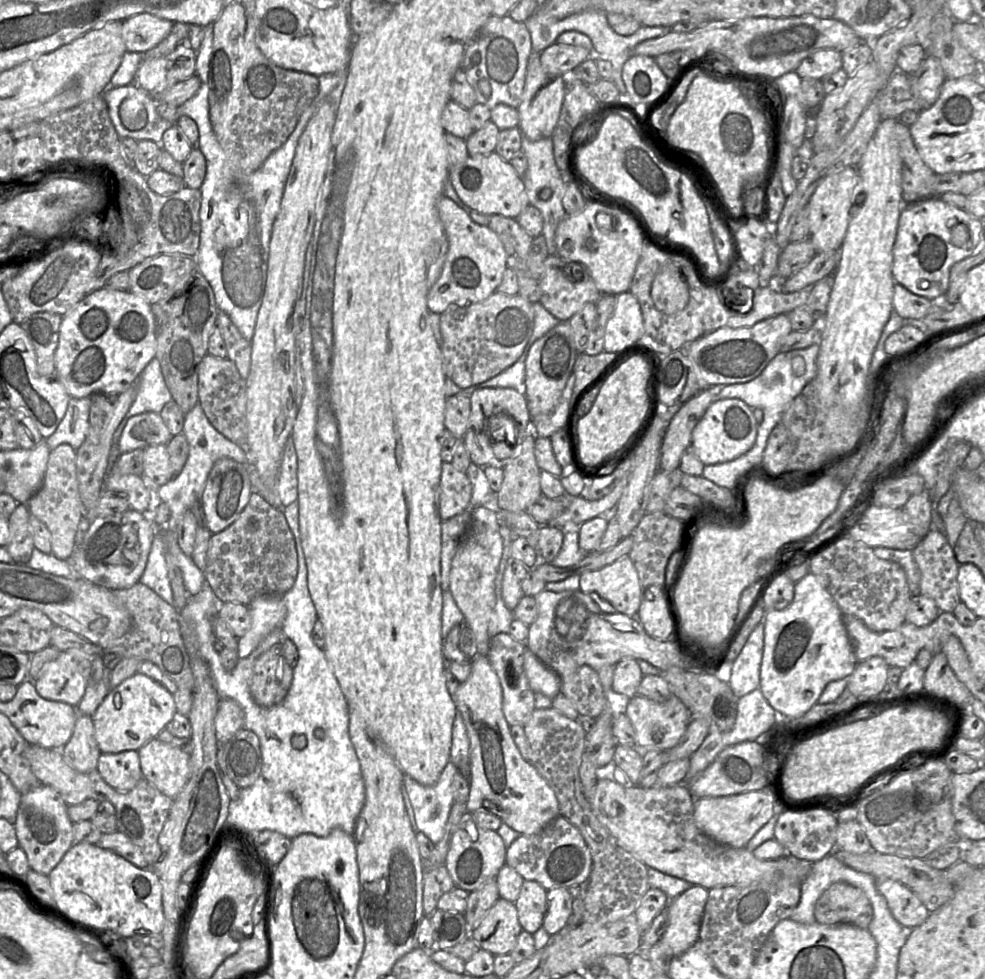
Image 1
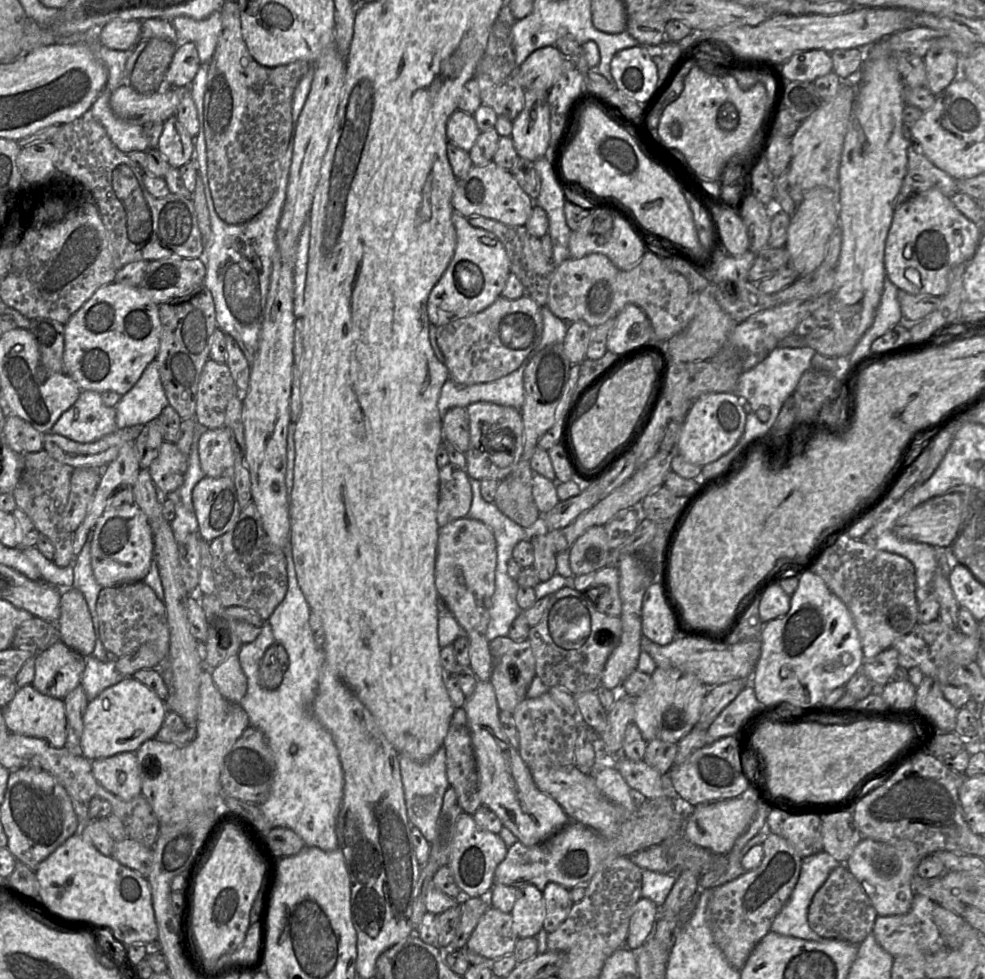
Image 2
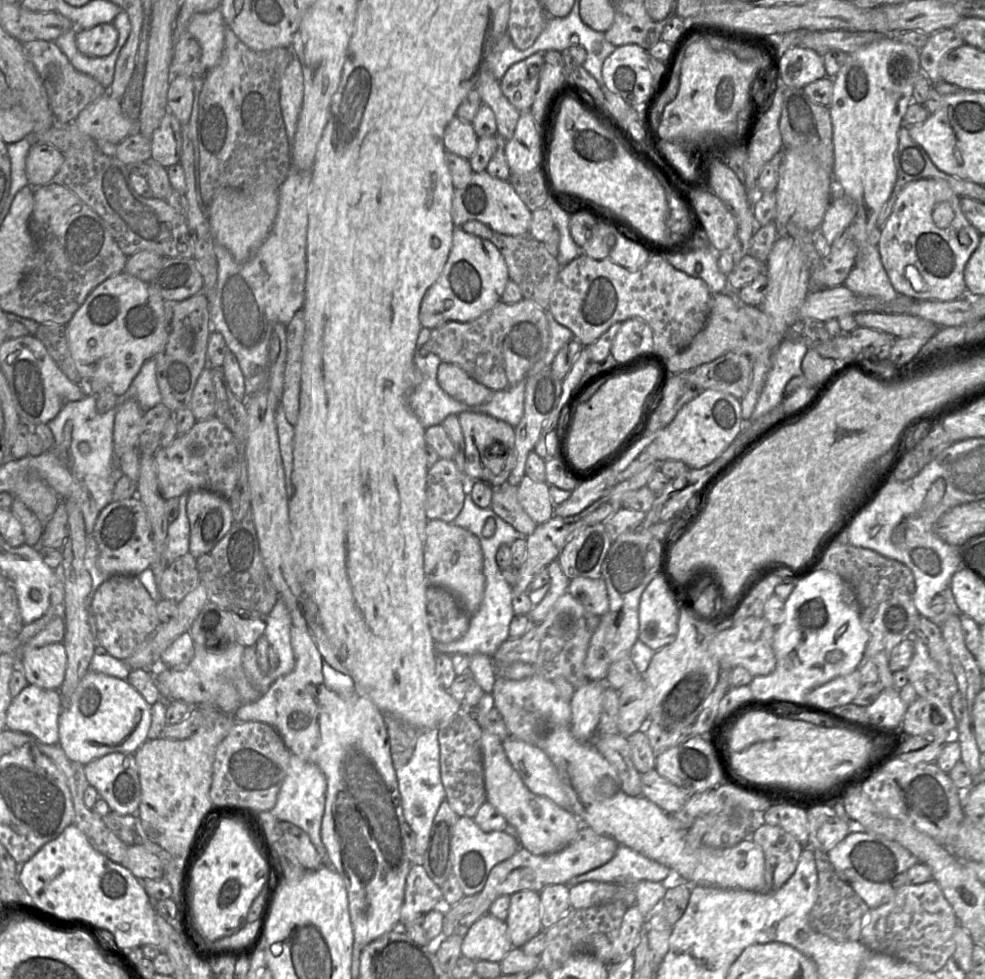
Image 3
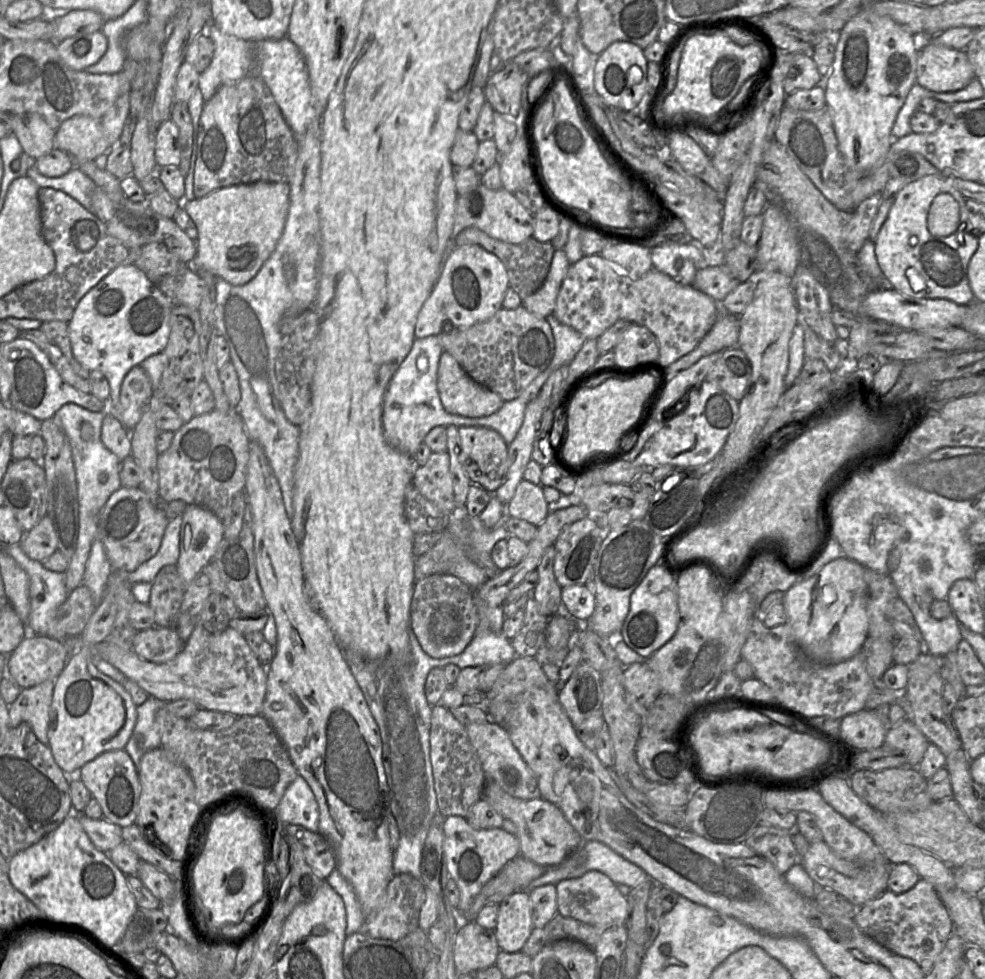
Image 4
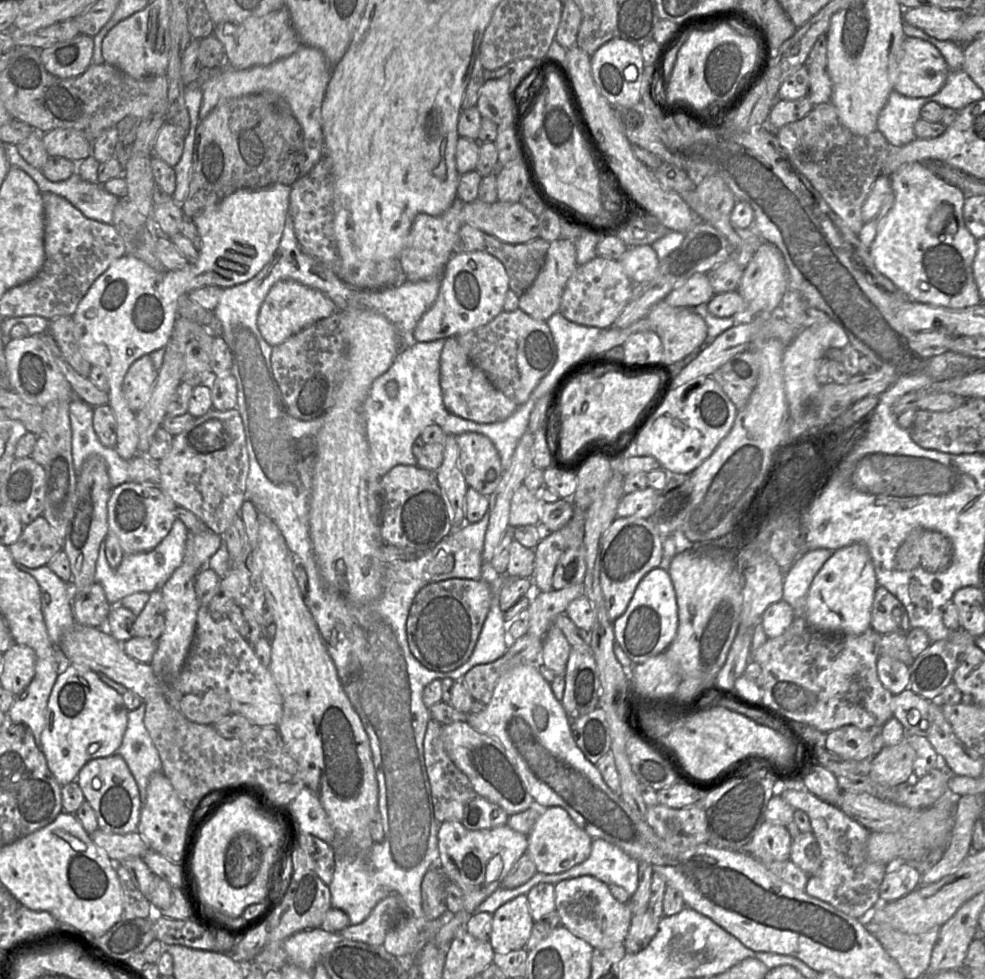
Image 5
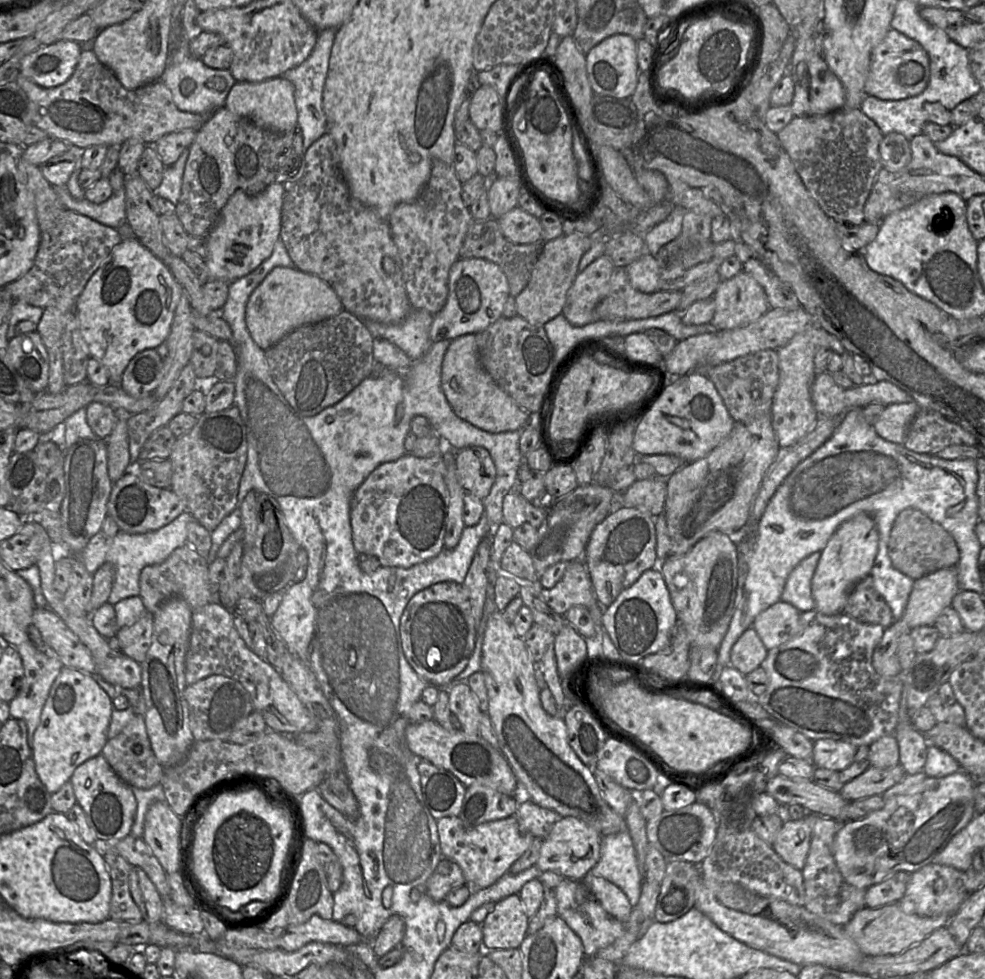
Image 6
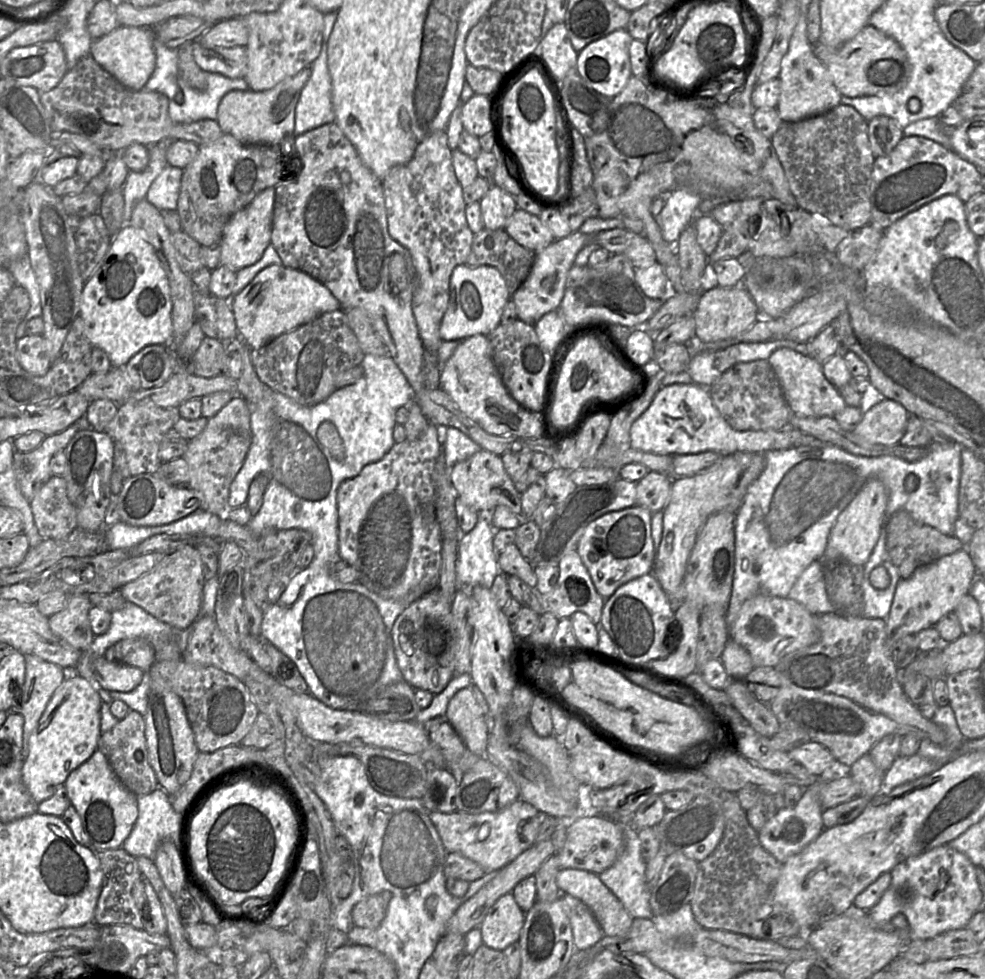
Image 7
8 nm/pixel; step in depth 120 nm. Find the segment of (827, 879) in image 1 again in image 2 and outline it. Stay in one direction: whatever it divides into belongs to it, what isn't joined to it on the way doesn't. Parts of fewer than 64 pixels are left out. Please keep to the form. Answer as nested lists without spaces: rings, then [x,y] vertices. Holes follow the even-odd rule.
[[[821,851],[802,859],[801,869],[797,883],[788,901],[773,919],[770,931],[783,936],[800,938],[808,941],[822,941],[825,938],[816,934],[808,924],[808,908],[811,900],[819,888],[827,880],[833,869],[841,863],[834,859],[829,853]]]

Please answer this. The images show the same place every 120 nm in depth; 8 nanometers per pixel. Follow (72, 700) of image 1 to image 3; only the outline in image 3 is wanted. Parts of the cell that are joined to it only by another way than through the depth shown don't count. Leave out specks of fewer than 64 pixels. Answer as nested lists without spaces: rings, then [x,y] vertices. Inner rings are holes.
[[[62,642],[24,652],[18,666],[27,681],[45,690],[59,690],[67,667],[66,650]]]

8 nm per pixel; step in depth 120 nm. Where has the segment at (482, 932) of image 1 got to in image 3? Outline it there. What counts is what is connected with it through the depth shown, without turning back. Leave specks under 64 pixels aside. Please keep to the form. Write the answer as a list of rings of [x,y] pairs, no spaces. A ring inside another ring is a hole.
[[[487,913],[467,930],[461,953],[473,961],[500,962],[513,948],[505,920]]]

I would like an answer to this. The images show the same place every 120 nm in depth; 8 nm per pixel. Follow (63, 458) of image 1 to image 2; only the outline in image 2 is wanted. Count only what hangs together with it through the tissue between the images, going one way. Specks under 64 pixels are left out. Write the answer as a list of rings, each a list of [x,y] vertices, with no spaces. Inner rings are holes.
[[[45,450],[24,453],[23,471],[20,480],[11,494],[18,508],[33,521],[39,533],[49,538],[55,548],[54,563],[58,567],[67,567],[74,562],[73,533],[63,529],[62,514],[66,507],[71,476],[74,468],[52,458]]]

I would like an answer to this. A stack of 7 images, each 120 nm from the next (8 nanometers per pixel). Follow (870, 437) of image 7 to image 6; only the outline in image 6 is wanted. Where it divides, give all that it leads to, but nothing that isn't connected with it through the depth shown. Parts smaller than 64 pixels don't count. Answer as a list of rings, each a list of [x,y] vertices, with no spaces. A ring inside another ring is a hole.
[[[916,403],[888,404],[873,427],[883,439],[904,445],[910,424],[919,409]]]

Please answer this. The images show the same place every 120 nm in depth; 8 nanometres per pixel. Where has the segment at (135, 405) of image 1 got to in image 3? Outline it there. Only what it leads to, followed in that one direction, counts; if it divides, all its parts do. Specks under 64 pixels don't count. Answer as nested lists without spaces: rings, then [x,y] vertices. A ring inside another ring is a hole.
[[[155,358],[147,360],[133,379],[126,395],[132,396],[144,412],[162,402],[156,369]]]

